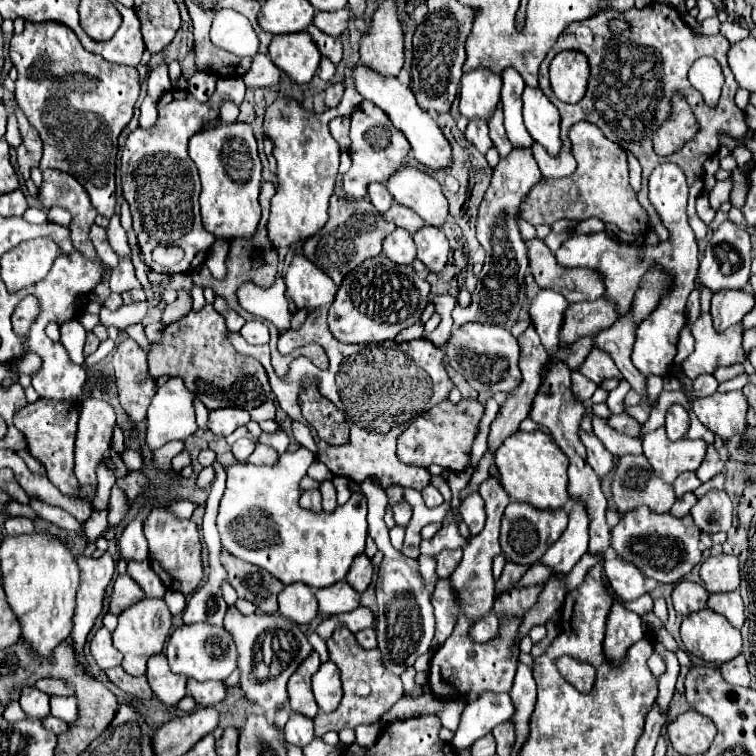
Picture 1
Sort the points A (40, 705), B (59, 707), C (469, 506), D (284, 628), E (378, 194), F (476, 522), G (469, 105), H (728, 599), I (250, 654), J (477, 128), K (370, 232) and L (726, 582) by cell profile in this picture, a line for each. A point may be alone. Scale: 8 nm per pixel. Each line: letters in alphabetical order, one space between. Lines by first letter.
A
B
C F
D I
E
G
H
J
K
L

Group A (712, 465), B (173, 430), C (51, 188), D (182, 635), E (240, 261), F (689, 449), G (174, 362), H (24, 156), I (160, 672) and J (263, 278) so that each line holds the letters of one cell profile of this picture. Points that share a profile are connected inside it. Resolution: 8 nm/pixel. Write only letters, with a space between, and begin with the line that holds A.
A
B
C
D
E J
F
G
H
I

